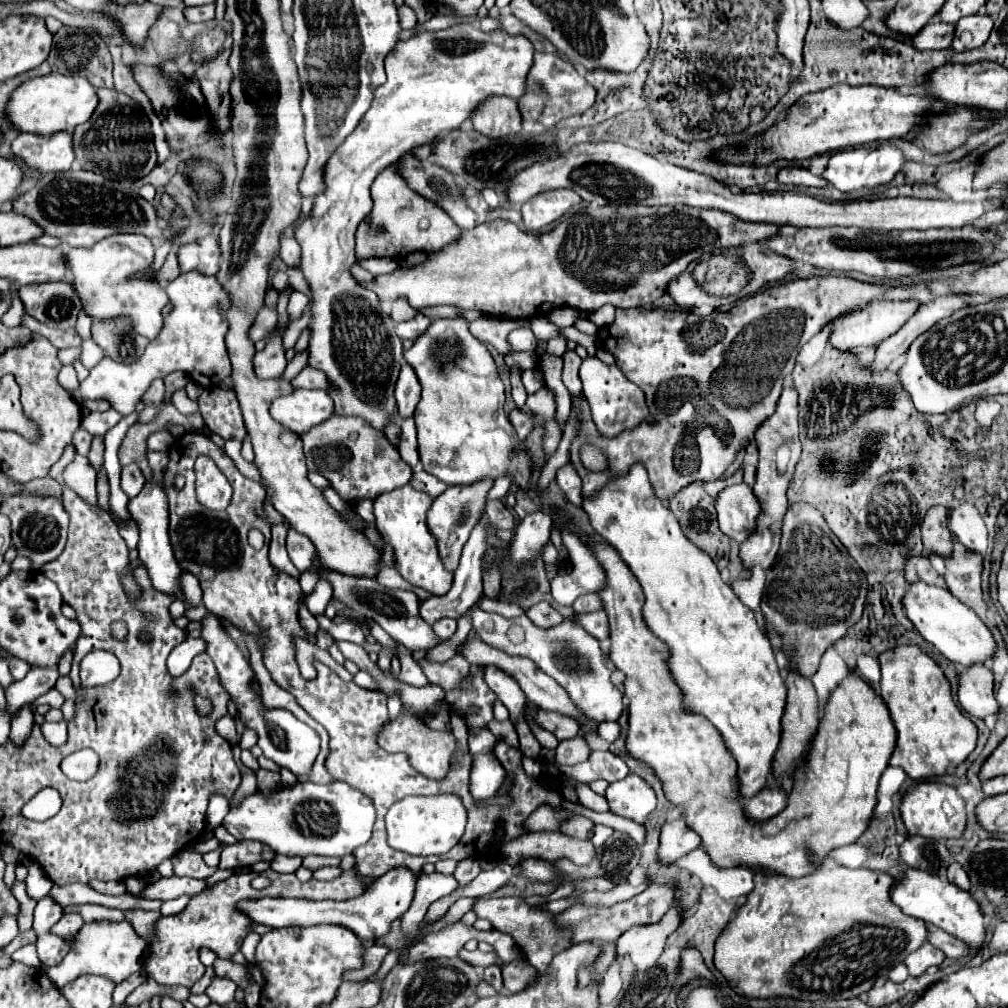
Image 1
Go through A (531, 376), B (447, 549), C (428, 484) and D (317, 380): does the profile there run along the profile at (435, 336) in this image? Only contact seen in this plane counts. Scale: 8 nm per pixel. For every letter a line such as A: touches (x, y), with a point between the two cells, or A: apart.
A: apart
B: touches (471, 484)
C: touches (435, 476)
D: apart

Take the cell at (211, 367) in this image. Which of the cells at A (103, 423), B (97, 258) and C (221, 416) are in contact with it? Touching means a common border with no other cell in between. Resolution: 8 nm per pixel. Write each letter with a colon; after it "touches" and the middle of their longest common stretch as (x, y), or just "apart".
A: touches (117, 411)
B: touches (160, 329)
C: touches (210, 385)

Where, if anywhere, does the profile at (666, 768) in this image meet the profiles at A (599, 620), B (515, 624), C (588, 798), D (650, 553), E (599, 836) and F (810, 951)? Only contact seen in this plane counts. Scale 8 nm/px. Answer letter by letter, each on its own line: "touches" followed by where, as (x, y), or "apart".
A: touches (607, 621)
B: touches (623, 697)
C: apart
D: touches (669, 670)
E: apart
F: touches (791, 876)

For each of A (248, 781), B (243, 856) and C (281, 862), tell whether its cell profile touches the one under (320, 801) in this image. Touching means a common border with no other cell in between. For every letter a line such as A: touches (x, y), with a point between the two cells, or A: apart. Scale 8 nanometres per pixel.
A: touches (248, 794)
B: touches (260, 842)
C: touches (289, 856)

